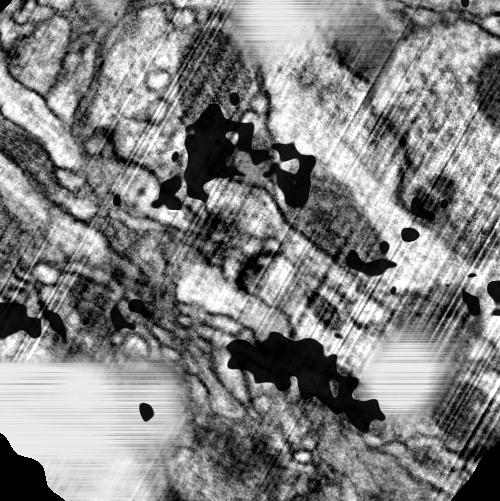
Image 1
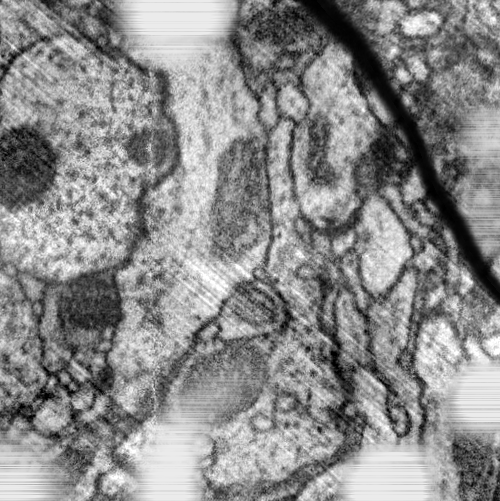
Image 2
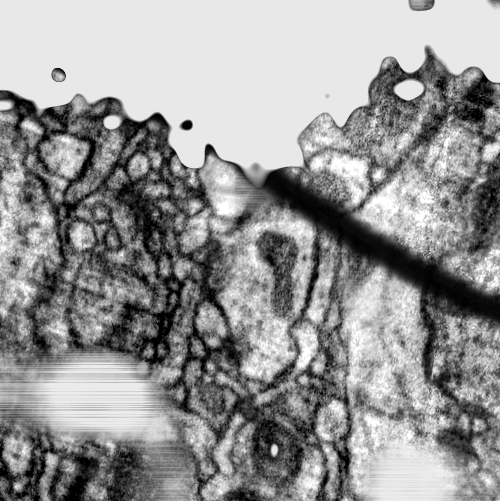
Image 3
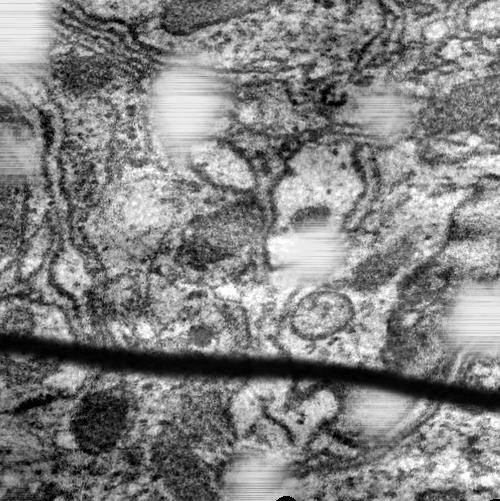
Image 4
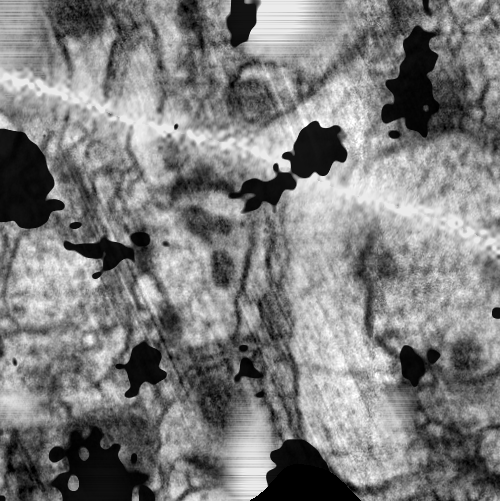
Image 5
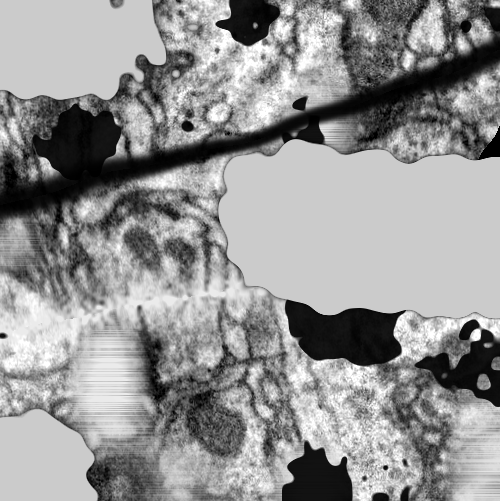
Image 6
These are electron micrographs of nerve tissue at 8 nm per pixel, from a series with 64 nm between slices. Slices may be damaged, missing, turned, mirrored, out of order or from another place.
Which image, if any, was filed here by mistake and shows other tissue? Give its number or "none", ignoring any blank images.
4

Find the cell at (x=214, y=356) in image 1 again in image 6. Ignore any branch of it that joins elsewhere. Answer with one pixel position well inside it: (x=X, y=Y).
(x=344, y=406)

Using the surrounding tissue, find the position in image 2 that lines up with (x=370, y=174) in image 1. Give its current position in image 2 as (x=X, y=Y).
(x=179, y=207)

